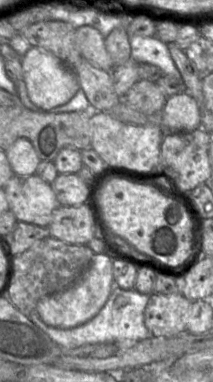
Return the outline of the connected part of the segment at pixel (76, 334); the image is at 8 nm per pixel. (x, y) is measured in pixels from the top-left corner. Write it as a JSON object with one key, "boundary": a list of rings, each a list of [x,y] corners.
{"boundary":[[[114,283],[114,287],[103,308],[95,317],[82,325],[69,329],[48,326],[41,320],[36,308],[28,315],[28,318],[61,348],[73,349],[86,344],[106,343],[124,339],[140,341],[151,336],[150,331],[144,324],[144,311],[149,298],[150,295],[142,294],[135,289],[123,290],[115,286]]]}

